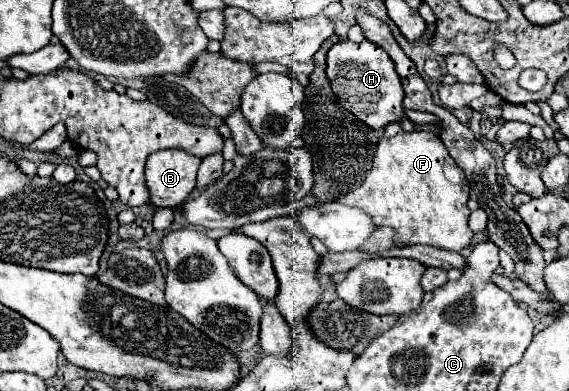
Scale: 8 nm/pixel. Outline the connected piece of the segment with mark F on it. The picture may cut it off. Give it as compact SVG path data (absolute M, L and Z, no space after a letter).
M400 131L394 137L382 137L376 149L374 165L372 171L366 175L360 187L342 193L336 201L358 207L364 213L372 217L372 223L376 227L392 227L396 231L394 235L394 245L396 247L406 247L406 245L430 245L438 249L448 249L448 251L462 251L470 247L474 233L470 231L468 219L470 209L468 209L468 181L464 171L456 165L456 161L450 157L446 151L444 143L440 137L428 131Z

